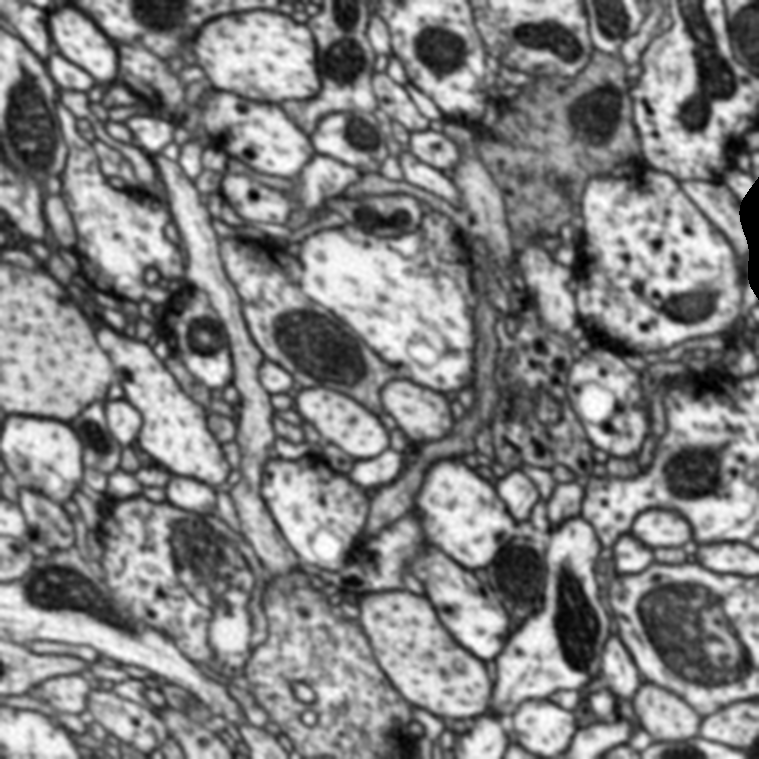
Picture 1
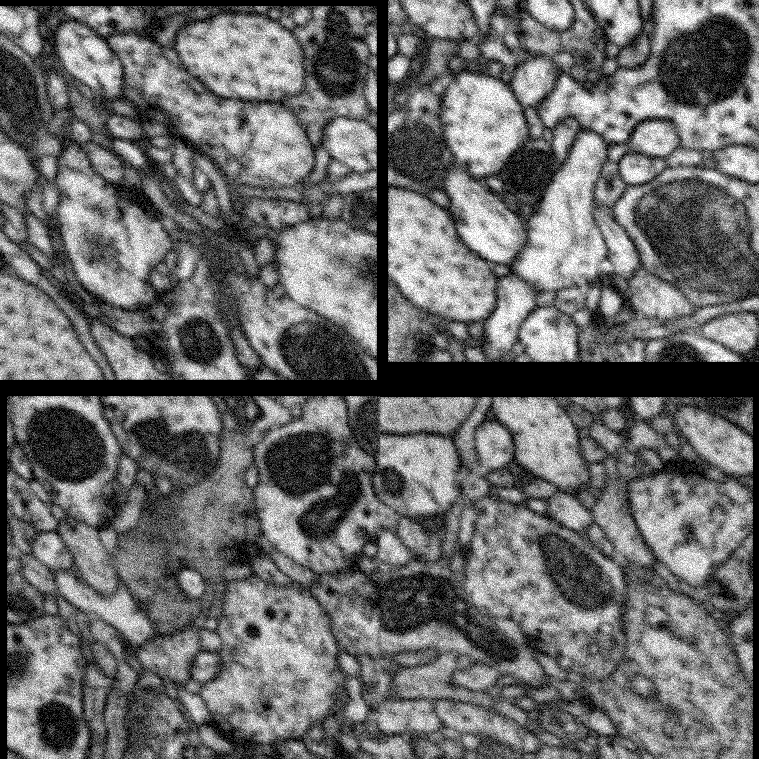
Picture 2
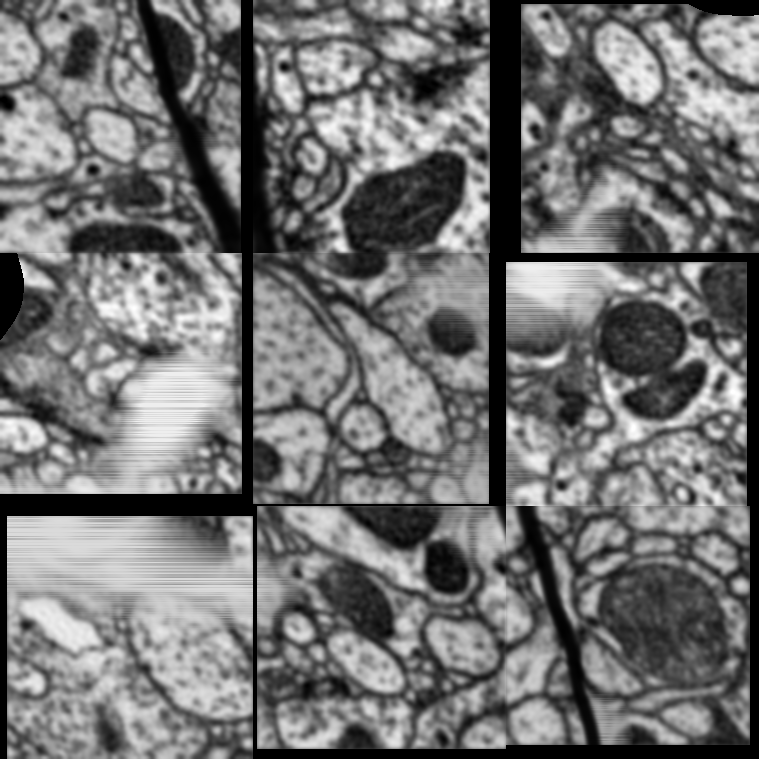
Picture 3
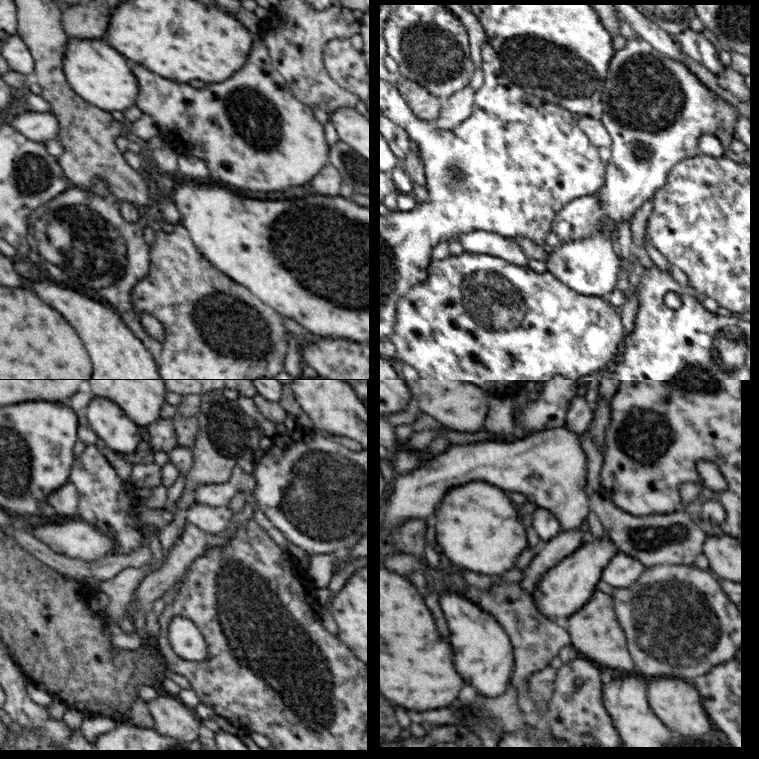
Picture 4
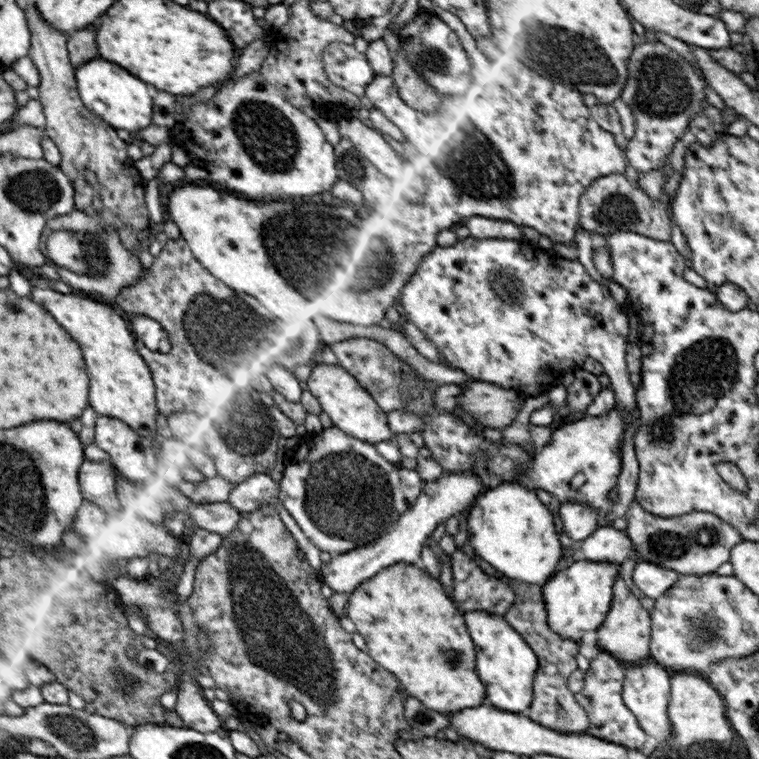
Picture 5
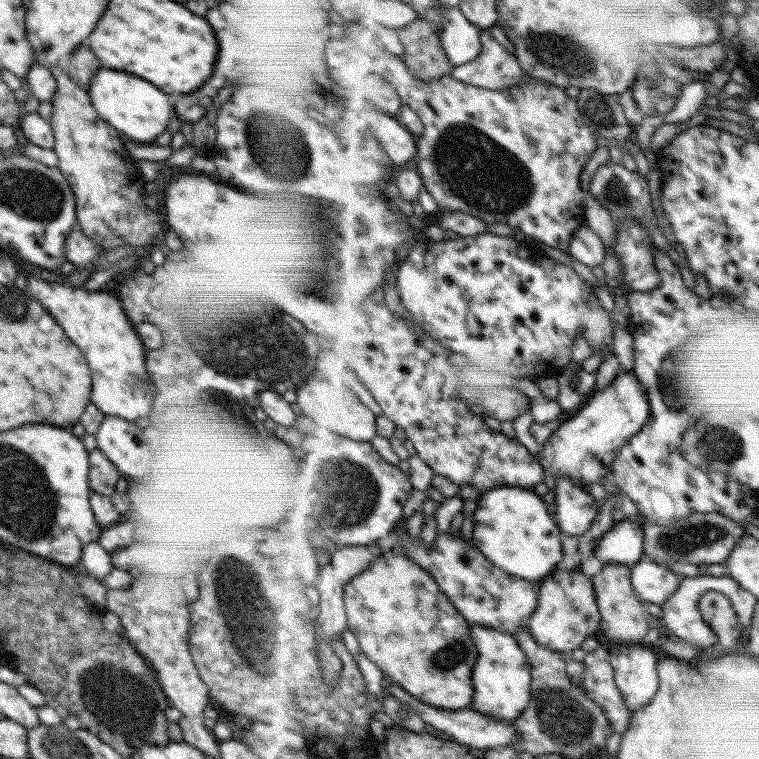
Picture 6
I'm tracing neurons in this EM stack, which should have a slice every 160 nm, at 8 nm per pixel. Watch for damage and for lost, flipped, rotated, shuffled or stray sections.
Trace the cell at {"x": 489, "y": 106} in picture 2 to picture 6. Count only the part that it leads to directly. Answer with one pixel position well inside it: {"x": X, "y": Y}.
{"x": 512, "y": 528}

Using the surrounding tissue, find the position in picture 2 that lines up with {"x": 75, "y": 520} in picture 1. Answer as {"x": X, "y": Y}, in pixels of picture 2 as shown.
{"x": 448, "y": 537}

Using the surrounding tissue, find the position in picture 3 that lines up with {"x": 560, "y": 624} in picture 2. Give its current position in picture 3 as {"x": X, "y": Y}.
{"x": 187, "y": 339}

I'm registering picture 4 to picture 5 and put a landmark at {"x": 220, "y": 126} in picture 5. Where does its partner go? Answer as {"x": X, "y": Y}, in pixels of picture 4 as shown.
{"x": 216, "y": 116}

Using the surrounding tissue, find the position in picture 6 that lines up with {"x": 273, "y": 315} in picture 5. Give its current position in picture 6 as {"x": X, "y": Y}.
{"x": 277, "y": 315}

